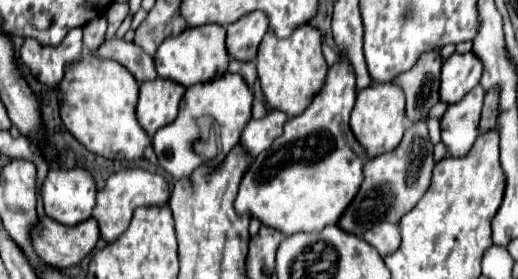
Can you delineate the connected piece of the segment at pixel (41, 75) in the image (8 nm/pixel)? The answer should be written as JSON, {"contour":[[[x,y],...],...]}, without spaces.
{"contour":[[[82,28],[70,30],[56,48],[40,46],[28,38],[20,48],[20,58],[40,84],[56,88],[62,82],[66,68],[82,58]]]}

